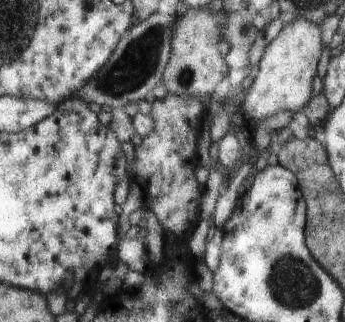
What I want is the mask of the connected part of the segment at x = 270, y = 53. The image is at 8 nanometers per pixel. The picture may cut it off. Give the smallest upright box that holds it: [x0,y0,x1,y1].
[244,16,322,123]

